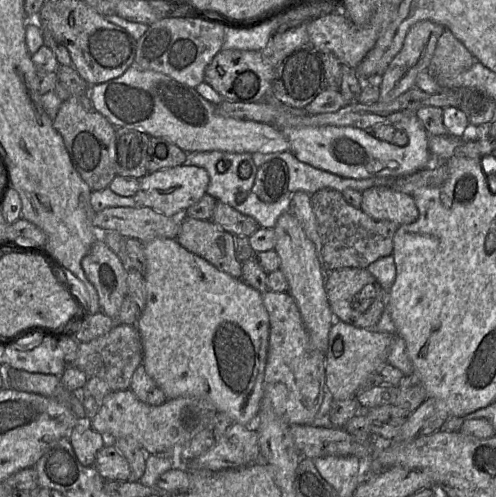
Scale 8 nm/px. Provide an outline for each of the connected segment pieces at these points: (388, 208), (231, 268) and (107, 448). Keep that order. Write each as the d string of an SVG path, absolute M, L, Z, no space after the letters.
M384 186L364 190L360 209L374 220L391 221L398 226L413 223L419 216L411 195Z
M180 216L176 241L188 252L201 257L233 278L241 279L241 263L235 256L237 236L223 230L211 220Z
M107 442L98 451L94 467L104 481L127 481L132 479L128 461L111 442Z

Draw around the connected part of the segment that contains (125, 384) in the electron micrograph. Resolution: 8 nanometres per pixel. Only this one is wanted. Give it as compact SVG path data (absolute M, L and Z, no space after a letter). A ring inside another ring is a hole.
M114 324L111 330L88 343L80 343L77 356L67 367L83 371L88 378L104 380L112 391L129 389L134 371L141 365L143 350L136 325Z

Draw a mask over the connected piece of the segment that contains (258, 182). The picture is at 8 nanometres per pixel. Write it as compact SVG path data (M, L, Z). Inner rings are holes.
M273 159L258 167L253 192L264 203L280 200L287 191L288 168L280 159Z

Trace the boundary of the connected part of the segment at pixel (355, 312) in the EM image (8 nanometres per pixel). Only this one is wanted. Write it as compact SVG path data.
M341 268L329 272L325 290L335 320L356 328L374 328L387 306L387 294L367 268Z

